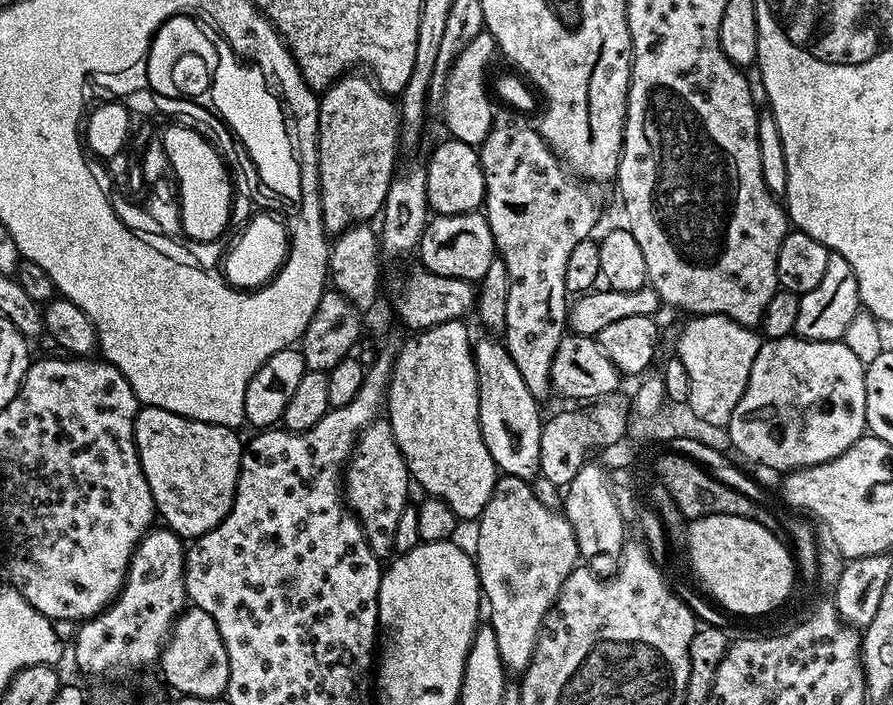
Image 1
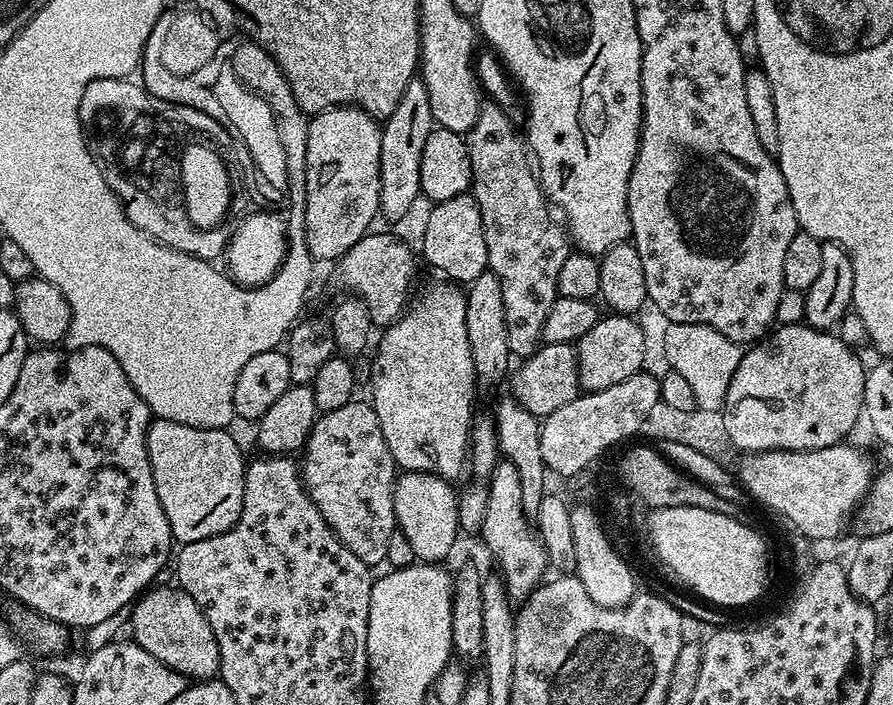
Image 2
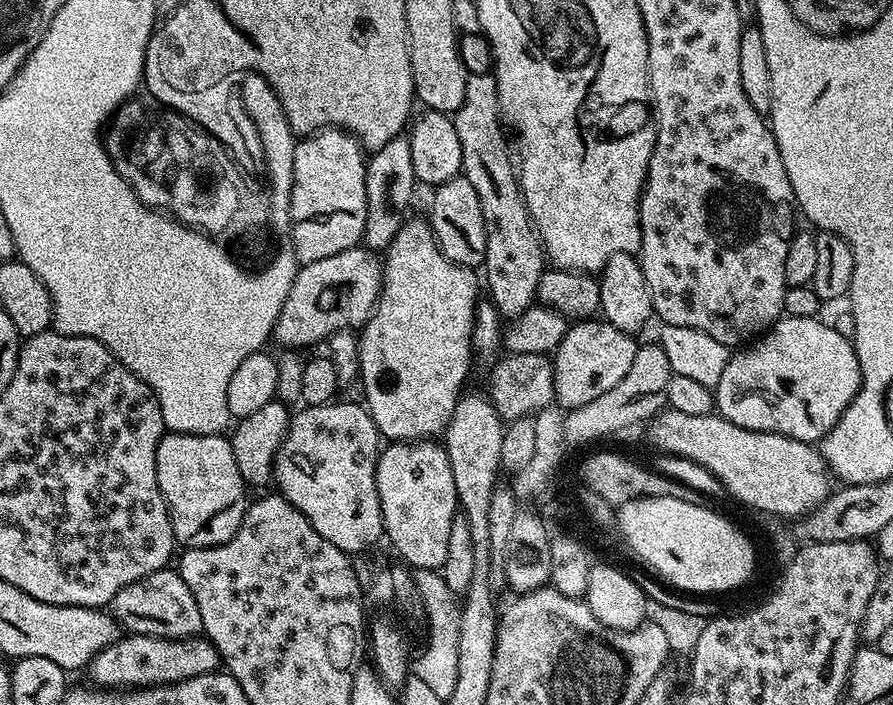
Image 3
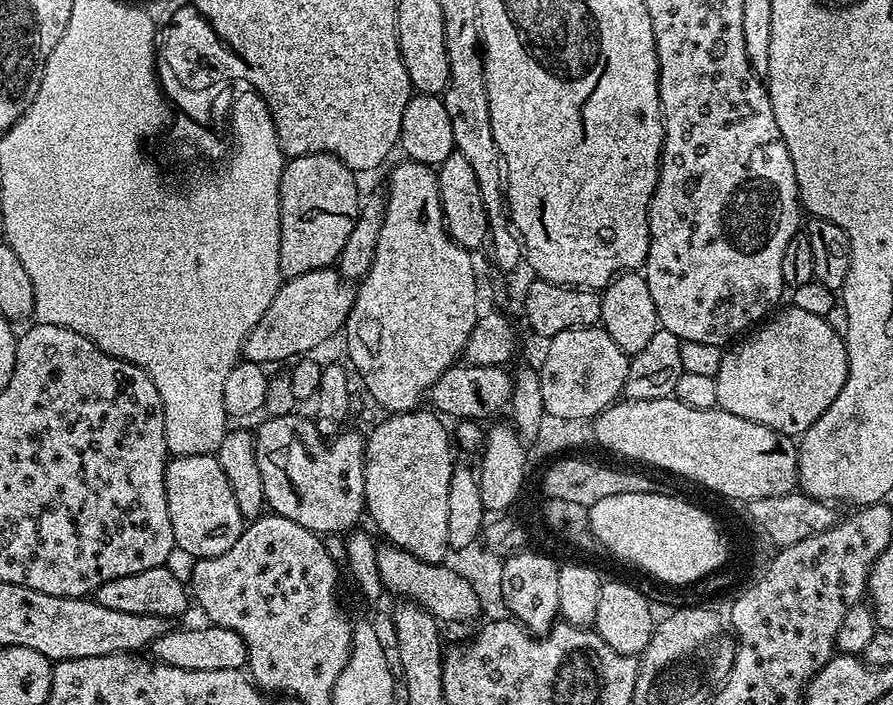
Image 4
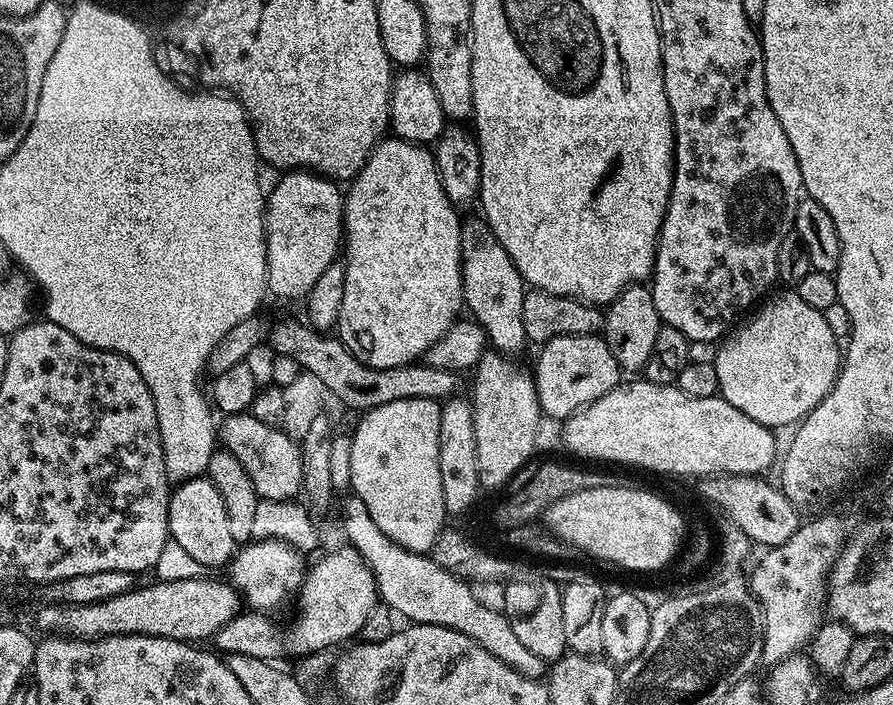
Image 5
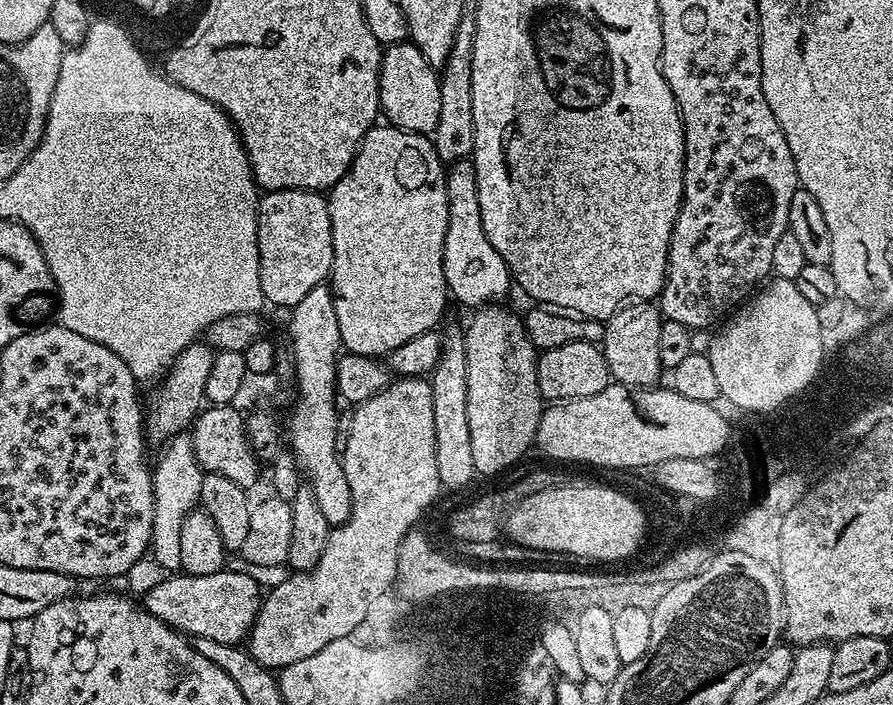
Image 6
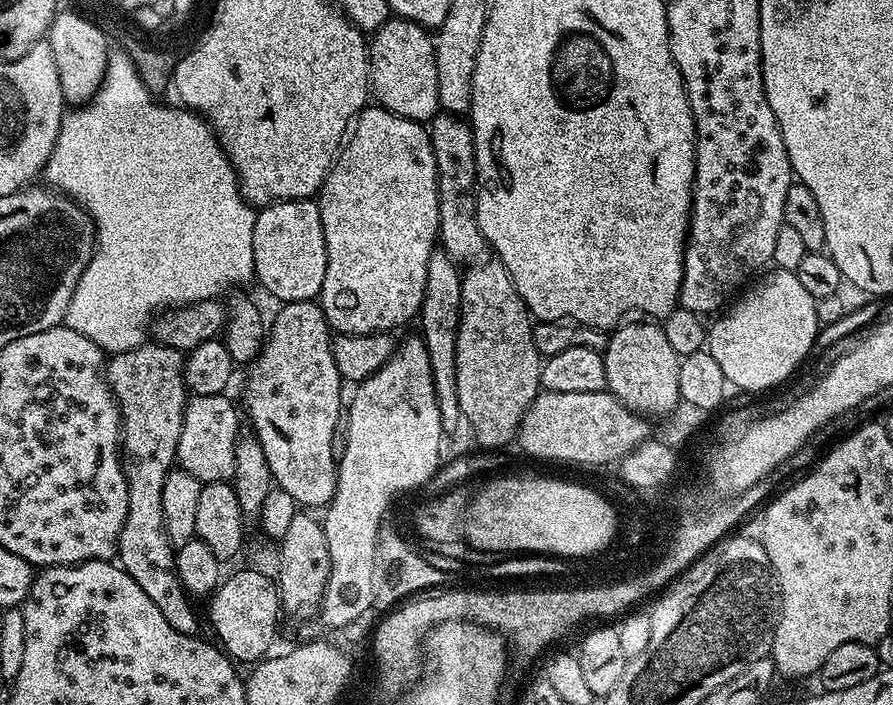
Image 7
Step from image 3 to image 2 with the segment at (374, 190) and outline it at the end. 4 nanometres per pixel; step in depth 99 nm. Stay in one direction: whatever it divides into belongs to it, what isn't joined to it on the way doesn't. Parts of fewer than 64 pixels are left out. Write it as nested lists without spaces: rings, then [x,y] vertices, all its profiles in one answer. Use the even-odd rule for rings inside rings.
[[[414,78],[406,86],[402,94],[402,102],[394,106],[394,114],[390,114],[387,120],[383,121],[380,129],[380,211],[383,219],[400,220],[416,204],[416,199],[421,199],[420,175],[422,174],[422,149],[426,147],[426,138],[432,133],[434,121],[430,110],[430,98],[426,94],[424,81]]]

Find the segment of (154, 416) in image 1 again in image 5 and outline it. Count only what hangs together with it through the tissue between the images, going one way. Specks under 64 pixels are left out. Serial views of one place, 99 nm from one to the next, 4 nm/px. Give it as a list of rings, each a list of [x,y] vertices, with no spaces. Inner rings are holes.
[[[193,476],[179,481],[168,497],[168,535],[178,542],[186,554],[205,569],[220,568],[231,561],[238,545],[230,534],[230,521],[226,518],[226,502],[222,494],[204,476]]]

